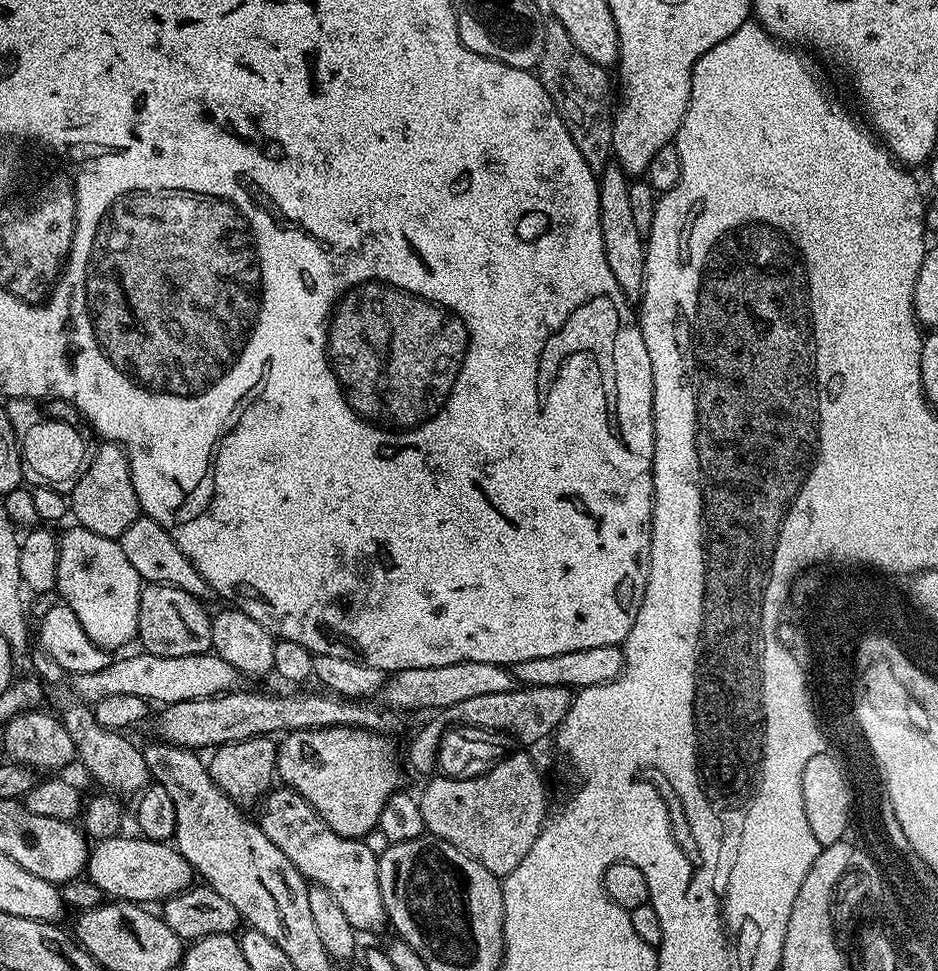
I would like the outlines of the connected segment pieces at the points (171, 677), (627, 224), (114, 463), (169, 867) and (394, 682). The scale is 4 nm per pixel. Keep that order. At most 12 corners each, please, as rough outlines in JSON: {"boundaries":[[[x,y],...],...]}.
{"boundaries":[[[215,654],[113,659],[72,676],[79,699],[153,705],[233,691],[242,677]],[[612,162],[598,180],[606,263],[629,301],[644,295],[646,240],[630,180]],[[111,442],[70,493],[75,523],[115,540],[142,513]],[[93,843],[86,876],[105,897],[152,906],[194,884],[171,843]],[[458,662],[391,673],[378,700],[397,714],[513,692],[511,667]]]}

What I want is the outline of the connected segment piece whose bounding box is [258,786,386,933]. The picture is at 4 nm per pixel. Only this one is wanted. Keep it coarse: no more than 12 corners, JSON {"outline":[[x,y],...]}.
{"outline":[[302,794],[263,797],[262,834],[361,933],[385,927],[378,858]]}

